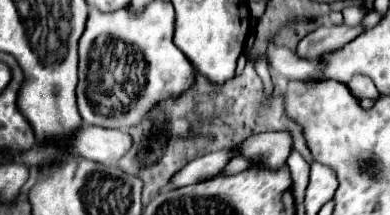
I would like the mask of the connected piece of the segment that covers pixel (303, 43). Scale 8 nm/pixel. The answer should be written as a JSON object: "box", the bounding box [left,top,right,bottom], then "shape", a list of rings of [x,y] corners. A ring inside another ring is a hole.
{"box":[297,25,363,61],"shape":[[[325,25],[317,27],[313,33],[305,35],[297,45],[297,55],[301,59],[319,61],[321,57],[335,53],[349,41],[353,41],[363,29],[361,27],[347,27],[347,25]]]}

